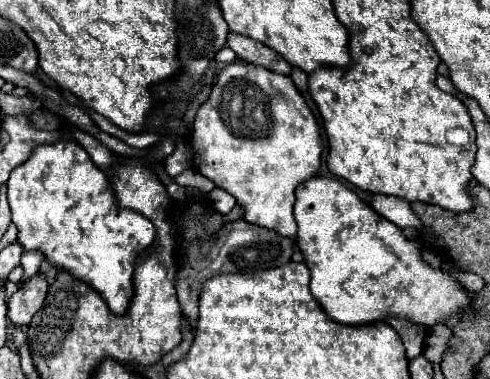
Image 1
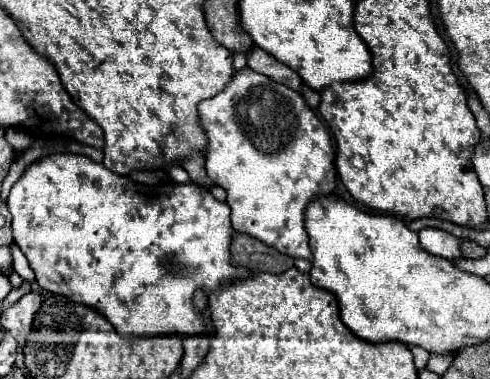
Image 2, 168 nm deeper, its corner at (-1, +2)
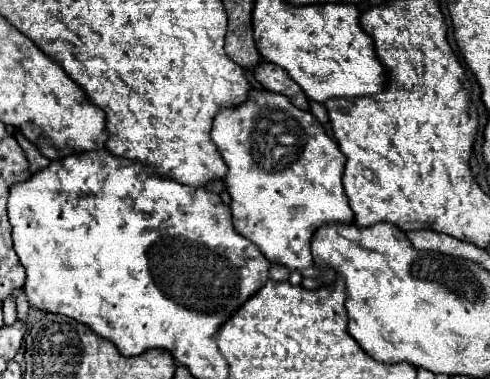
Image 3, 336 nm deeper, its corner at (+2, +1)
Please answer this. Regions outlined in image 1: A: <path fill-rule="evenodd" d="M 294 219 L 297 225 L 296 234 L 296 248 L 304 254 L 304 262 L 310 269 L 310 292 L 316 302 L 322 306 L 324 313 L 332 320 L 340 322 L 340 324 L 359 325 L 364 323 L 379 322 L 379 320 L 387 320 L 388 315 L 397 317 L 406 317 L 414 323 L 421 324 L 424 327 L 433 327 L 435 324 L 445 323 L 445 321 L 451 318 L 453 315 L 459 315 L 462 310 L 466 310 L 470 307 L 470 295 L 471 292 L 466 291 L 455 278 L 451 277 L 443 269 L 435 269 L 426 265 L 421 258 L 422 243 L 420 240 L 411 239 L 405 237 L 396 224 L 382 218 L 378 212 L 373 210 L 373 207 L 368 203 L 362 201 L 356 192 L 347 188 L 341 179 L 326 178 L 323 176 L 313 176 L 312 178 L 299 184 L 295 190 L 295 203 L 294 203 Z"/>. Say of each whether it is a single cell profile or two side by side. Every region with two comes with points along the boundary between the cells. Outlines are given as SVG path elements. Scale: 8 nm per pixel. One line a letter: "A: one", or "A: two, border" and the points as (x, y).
A: one

